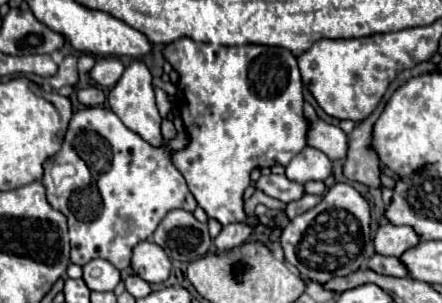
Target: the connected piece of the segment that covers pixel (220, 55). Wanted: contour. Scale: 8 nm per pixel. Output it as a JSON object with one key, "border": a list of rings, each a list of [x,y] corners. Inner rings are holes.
{"border":[[[179,38],[163,48],[163,58],[177,70],[177,102],[185,130],[189,134],[189,146],[173,154],[173,164],[185,176],[191,194],[209,218],[219,220],[223,226],[247,220],[257,226],[255,214],[247,214],[243,206],[243,192],[249,186],[249,174],[253,168],[265,168],[283,164],[303,150],[309,122],[303,118],[303,84],[297,68],[297,58],[291,50],[279,46],[221,46],[215,50],[211,44],[195,43],[190,38]]]}

